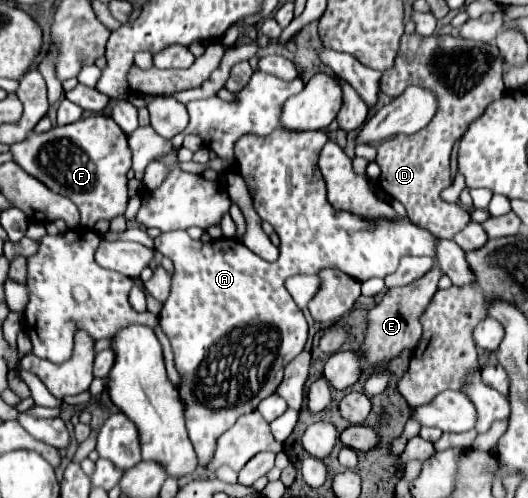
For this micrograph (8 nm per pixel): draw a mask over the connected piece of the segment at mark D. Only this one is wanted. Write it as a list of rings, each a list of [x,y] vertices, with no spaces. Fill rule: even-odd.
[[[417,32],[413,34],[403,34],[401,38],[401,48],[397,56],[419,56],[419,64],[415,64],[415,80],[419,80],[419,86],[431,88],[435,92],[438,99],[438,111],[433,117],[429,130],[425,130],[425,138],[423,138],[423,130],[415,132],[411,136],[407,134],[397,134],[391,136],[387,140],[383,140],[377,146],[377,164],[381,168],[381,176],[379,176],[379,186],[395,200],[399,200],[405,210],[407,216],[413,224],[427,228],[429,232],[433,232],[435,236],[441,238],[453,238],[457,232],[461,232],[469,222],[469,212],[463,206],[457,204],[447,204],[441,200],[441,190],[451,186],[453,178],[451,178],[451,168],[449,168],[449,160],[451,160],[451,150],[455,146],[455,142],[463,136],[463,132],[467,130],[467,124],[473,122],[475,118],[479,118],[483,114],[483,110],[493,102],[499,100],[505,94],[505,84],[503,84],[503,58],[499,56],[499,48],[495,48],[493,44],[485,44],[485,42],[475,42],[475,40],[465,40],[459,36],[439,36],[439,34],[431,34],[431,36],[421,36]]]

